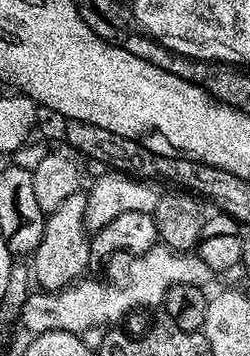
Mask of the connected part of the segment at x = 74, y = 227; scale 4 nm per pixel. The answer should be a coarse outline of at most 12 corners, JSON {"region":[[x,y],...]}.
{"region":[[86,195],[48,215],[31,255],[42,291],[73,285],[91,265]]}

